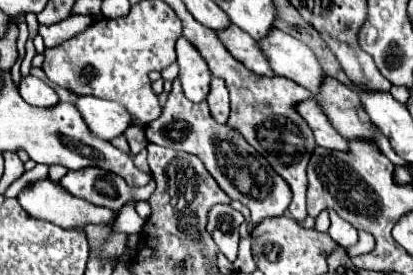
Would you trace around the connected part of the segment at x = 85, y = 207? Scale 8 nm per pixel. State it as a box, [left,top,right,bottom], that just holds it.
[17,179,115,229]

